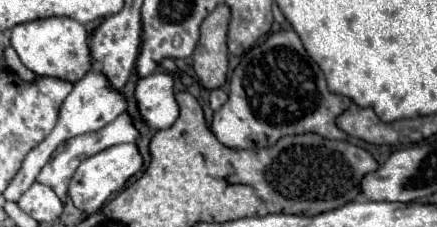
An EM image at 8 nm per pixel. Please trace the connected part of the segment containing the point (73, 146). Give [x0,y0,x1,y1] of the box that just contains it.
[37,115,139,201]

